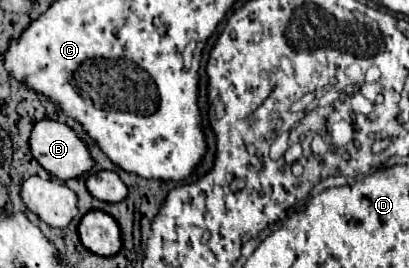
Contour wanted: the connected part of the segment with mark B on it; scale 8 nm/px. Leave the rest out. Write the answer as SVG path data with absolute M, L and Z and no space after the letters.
M39 120L39 122L35 122L35 126L31 130L31 136L29 136L29 148L31 148L31 156L49 174L57 176L63 182L69 180L69 178L83 176L93 166L93 160L89 156L89 150L85 146L85 142L81 142L67 124L61 124L61 122L55 122L55 120Z

